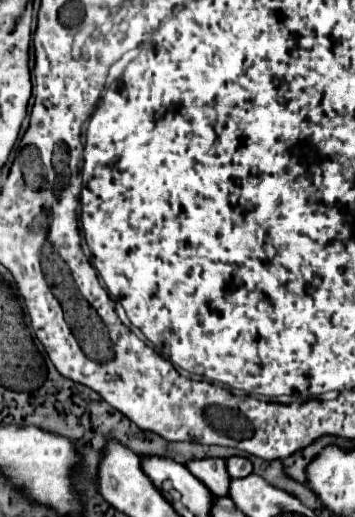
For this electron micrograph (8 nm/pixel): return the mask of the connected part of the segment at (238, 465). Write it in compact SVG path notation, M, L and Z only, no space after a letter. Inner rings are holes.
M228 457L226 469L230 477L246 477L252 473L252 463L246 457Z

